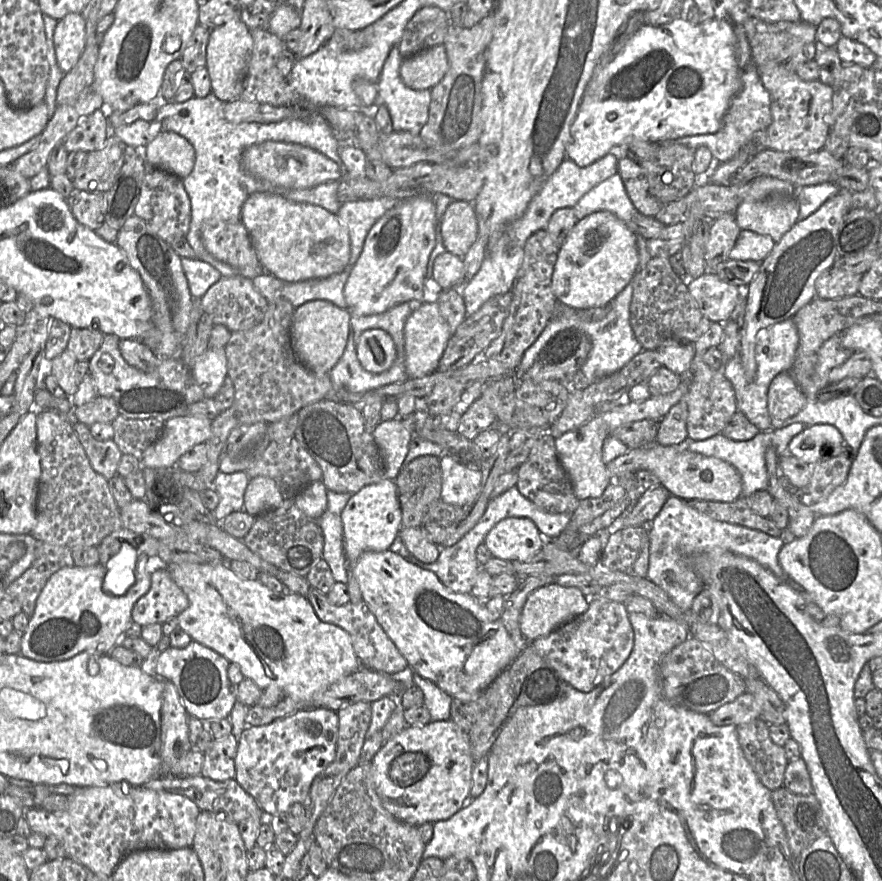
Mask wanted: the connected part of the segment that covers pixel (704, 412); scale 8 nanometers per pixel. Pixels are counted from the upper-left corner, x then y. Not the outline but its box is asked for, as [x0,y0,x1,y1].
[681,323,738,441]

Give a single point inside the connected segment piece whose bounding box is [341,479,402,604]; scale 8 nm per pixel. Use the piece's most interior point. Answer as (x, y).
(371, 519)

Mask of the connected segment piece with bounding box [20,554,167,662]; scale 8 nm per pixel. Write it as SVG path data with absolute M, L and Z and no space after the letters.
M141 554L135 565L135 581L122 595L105 591L106 567L101 563L61 568L48 579L36 601L34 613L22 636L20 654L39 662L68 660L85 650L109 654L133 622L133 606L149 591L152 573L166 565L158 556Z

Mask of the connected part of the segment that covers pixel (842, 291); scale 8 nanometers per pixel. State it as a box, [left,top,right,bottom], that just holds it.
[816,267,862,299]

